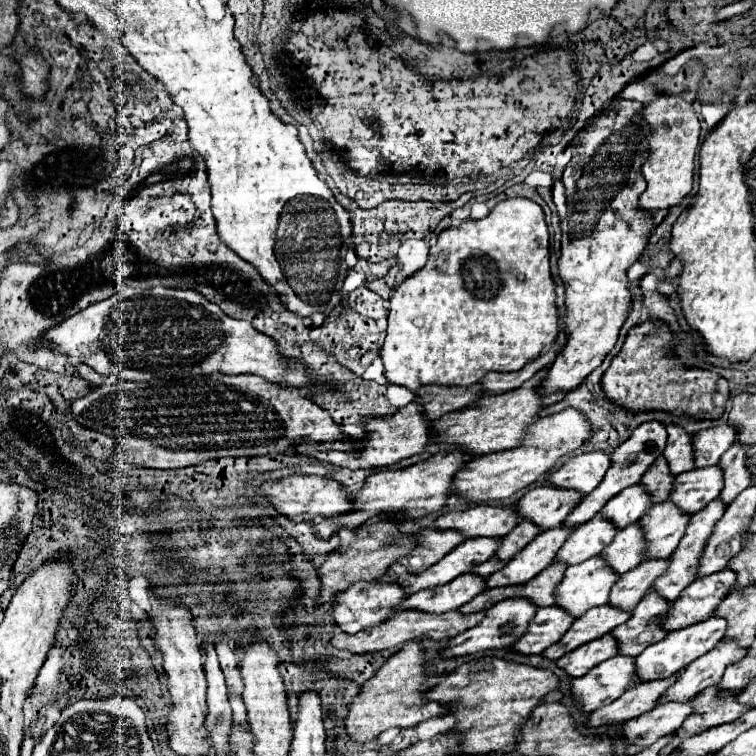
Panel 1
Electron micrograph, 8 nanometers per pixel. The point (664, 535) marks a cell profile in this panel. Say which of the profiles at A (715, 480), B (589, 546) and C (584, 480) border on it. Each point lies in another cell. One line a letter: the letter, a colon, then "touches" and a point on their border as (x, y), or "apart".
A: touches (678, 508)
B: apart
C: apart

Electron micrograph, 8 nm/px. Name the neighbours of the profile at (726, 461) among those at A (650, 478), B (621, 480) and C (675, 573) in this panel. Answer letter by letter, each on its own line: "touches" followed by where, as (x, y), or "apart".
A: apart
B: apart
C: touches (722, 501)

